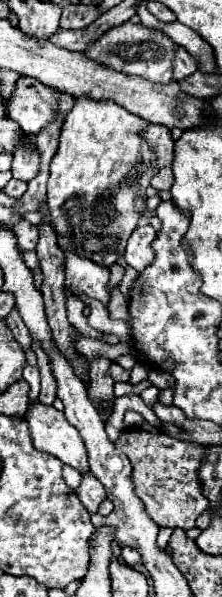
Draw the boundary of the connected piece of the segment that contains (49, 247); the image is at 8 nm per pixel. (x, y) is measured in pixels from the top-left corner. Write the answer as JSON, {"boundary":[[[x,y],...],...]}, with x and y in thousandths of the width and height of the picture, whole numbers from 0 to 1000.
{"boundary":[[[180,338],[171,342],[171,352],[162,352],[180,362],[189,362],[189,375],[171,375],[171,389],[180,389],[180,402],[171,402],[171,412],[162,412],[162,425],[171,425],[171,436],[180,436],[180,446],[189,446],[189,462],[198,462],[198,479],[189,479],[189,496],[198,496],[198,509],[207,509],[207,533],[225,539],[225,549],[243,553],[243,570],[261,573],[261,583],[279,586],[279,593],[297,593],[315,600],[315,606],[333,606],[333,620],[351,620],[351,630],[396,643],[396,626],[387,626],[387,616],[369,613],[369,606],[351,606],[351,600],[333,600],[333,586],[315,586],[315,539],[297,533],[297,513],[288,513],[288,442],[297,442],[297,429],[288,422],[261,415],[252,409],[252,389],[243,382],[225,379],[207,358],[216,358],[216,342],[207,338]]]}

